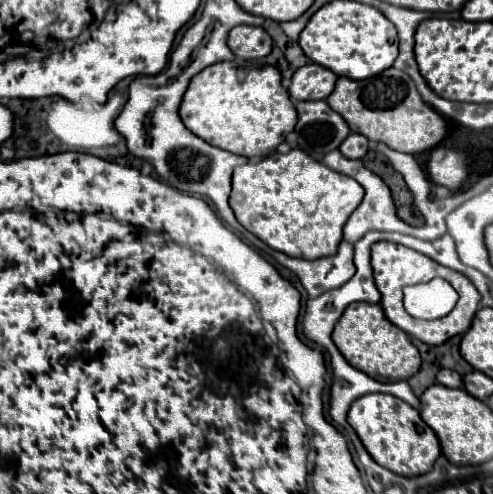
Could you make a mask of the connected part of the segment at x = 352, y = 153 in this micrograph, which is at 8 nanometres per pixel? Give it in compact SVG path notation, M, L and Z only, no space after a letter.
M351 133L339 147L339 151L347 157L347 159L361 159L365 157L365 153L369 151L367 147L367 139L363 135L357 135L357 133Z

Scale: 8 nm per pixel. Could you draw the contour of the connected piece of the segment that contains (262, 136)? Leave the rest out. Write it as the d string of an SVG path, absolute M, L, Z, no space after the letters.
M223 61L205 67L191 79L179 113L185 127L197 137L243 157L271 153L297 123L297 111L281 85L281 73L271 65L253 61Z

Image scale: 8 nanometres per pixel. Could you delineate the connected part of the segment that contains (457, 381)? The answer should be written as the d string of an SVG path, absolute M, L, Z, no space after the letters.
M441 369L437 373L437 383L445 385L445 387L463 387L463 379L457 371L451 371L451 369Z

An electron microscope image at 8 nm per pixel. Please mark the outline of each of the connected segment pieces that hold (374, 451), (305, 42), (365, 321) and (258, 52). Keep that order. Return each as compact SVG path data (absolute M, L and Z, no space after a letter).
M373 393L373 395L359 397L351 405L347 421L357 431L369 455L379 465L391 469L393 473L399 473L405 477L423 475L423 473L429 473L433 469L433 463L441 457L439 439L433 433L433 429L429 429L421 421L421 415L417 409L413 409L411 405L407 405L405 401L393 395Z
M331 1L311 15L301 31L299 45L305 55L339 77L367 79L393 65L397 59L397 31L393 23L375 7L357 1Z
M351 303L335 325L333 343L349 361L349 365L357 367L359 371L367 373L369 377L381 383L401 381L401 377L409 379L419 371L421 365L421 355L417 347L409 341L409 337L401 329L397 329L385 317L381 305L377 303Z
M239 25L229 33L229 47L239 59L259 59L271 53L271 37L263 27Z

